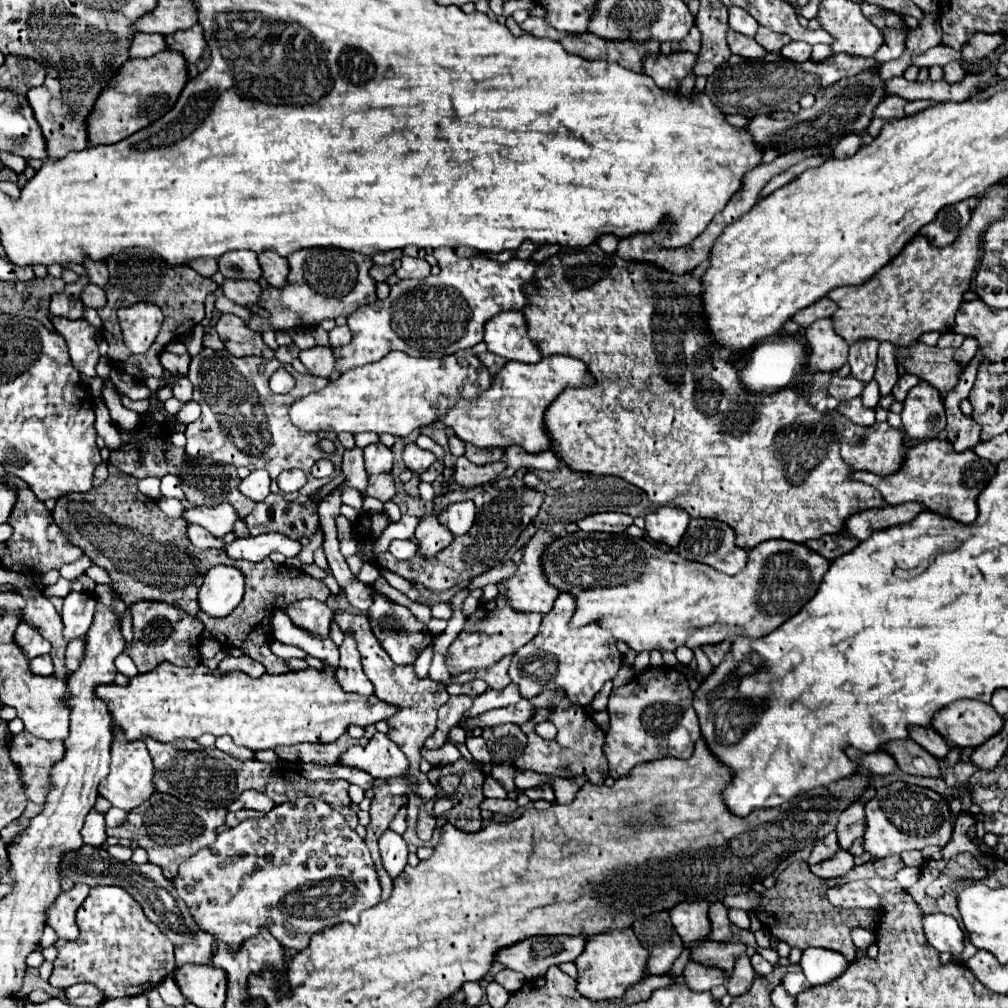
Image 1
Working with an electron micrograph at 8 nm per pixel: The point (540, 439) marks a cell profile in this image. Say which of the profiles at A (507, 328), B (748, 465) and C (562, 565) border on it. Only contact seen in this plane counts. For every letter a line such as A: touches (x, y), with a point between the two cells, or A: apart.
A: touches (525, 362)
B: touches (565, 388)
C: apart

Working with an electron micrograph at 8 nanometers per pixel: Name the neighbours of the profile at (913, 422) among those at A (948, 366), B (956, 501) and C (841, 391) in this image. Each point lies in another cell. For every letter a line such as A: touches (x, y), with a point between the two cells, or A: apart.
A: touches (932, 386)
B: touches (926, 439)
C: apart

